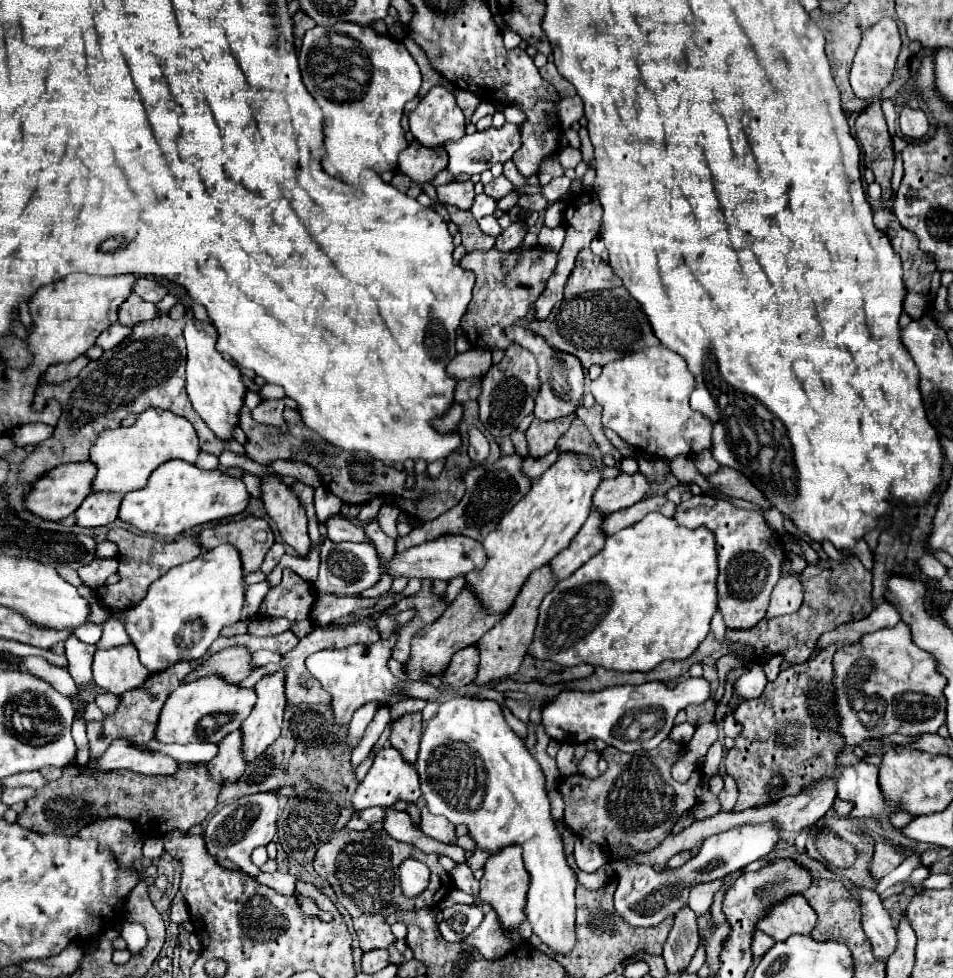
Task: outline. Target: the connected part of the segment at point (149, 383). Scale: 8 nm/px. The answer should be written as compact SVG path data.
M156 316L152 320L140 322L132 326L130 336L126 336L118 346L104 352L98 360L90 362L82 372L68 382L62 382L58 386L46 384L36 390L34 396L34 410L42 410L44 402L50 398L56 398L62 406L62 416L54 428L54 436L40 442L34 452L26 456L26 460L20 464L18 480L22 484L32 484L36 478L44 476L52 468L68 462L86 462L90 446L100 436L102 430L118 428L122 418L128 414L140 414L150 406L170 410L188 422L198 432L200 438L200 450L208 454L216 454L226 450L234 450L244 456L242 444L238 444L234 438L220 440L212 430L196 416L188 394L186 394L186 378L184 378L184 364L186 364L186 344L184 344L184 330L186 320L172 320L170 316Z

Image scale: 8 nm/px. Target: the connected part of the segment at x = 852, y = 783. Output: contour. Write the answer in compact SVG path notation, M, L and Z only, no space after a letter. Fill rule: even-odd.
M860 760L852 766L846 766L836 776L838 798L852 800L856 808L850 812L850 818L878 818L884 820L894 810L884 804L880 786L878 786L878 768Z

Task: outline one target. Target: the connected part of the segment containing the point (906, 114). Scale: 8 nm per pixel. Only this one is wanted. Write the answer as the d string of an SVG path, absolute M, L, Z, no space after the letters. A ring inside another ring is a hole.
M908 104L902 106L900 116L898 116L898 124L900 124L900 132L902 132L904 138L920 140L928 132L928 116L926 116L926 112L914 110Z

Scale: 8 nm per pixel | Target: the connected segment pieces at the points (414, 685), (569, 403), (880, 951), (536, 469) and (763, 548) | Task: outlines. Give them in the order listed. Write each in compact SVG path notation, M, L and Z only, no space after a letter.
M392 632L390 638L380 638L380 640L370 642L370 644L360 642L360 644L348 646L344 650L320 650L306 660L306 666L312 672L312 676L316 676L320 680L320 684L324 686L324 690L330 692L332 708L334 708L334 716L336 716L338 724L348 724L352 714L360 706L364 706L368 702L384 704L386 698L396 694L396 692L402 692L410 698L430 700L430 702L434 702L438 696L444 694L440 688L434 688L430 682L398 680L388 670L388 660L392 658L392 650L396 646L396 640L398 640L398 634Z
M510 326L506 329L510 340L518 342L520 346L528 348L540 366L540 380L542 380L542 388L536 396L536 408L534 408L534 418L538 420L558 420L558 418L566 418L570 416L580 400L582 400L582 390L584 390L584 370L580 360L576 360L576 356L568 356L564 352L556 352L552 348L548 348L548 344L544 344L544 340L540 340L540 336L528 332L522 326Z
M858 888L858 892L860 892L862 928L872 944L874 958L886 962L896 950L896 928L890 920L890 914L884 910L880 896L874 890Z
M556 450L550 452L546 458L540 458L540 460L528 460L528 458L526 458L524 464L522 464L522 472L524 472L528 478L538 480L538 476L556 462L556 458L558 458L558 452L556 452Z
M708 494L680 502L678 512L672 518L678 526L704 526L714 534L718 552L718 610L722 612L726 626L732 630L748 630L756 626L766 616L772 588L780 578L780 570L786 558L782 538L766 524L760 512L736 508L730 500L712 498Z

